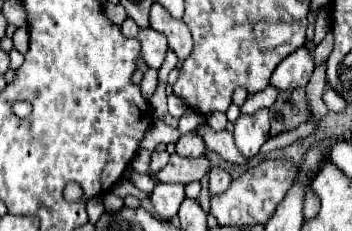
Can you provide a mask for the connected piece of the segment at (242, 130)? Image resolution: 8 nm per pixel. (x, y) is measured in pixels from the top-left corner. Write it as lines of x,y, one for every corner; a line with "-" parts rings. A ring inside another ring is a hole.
258,110
250,116
240,116
234,122
234,138
240,152
248,158
256,156
260,146
268,140
270,132
270,116
268,110

